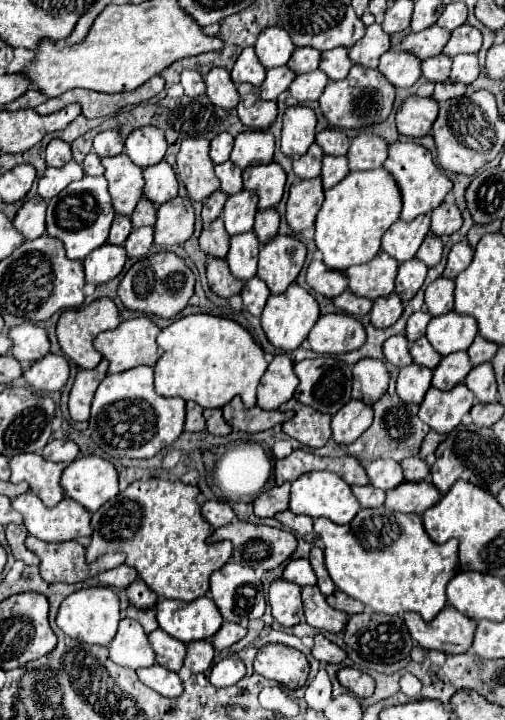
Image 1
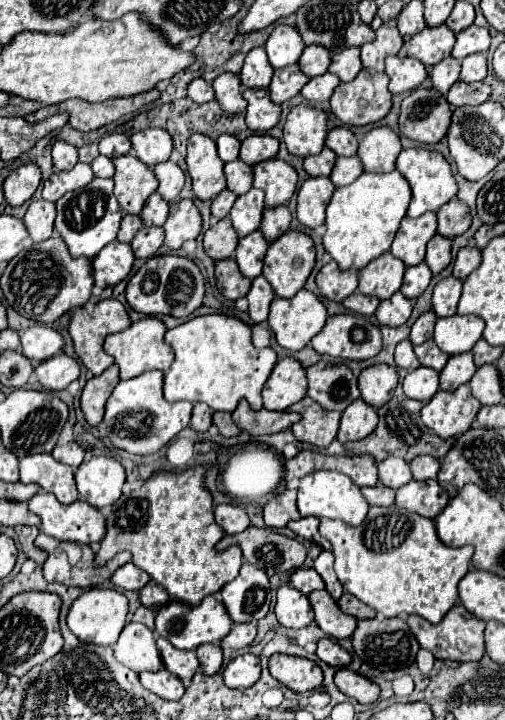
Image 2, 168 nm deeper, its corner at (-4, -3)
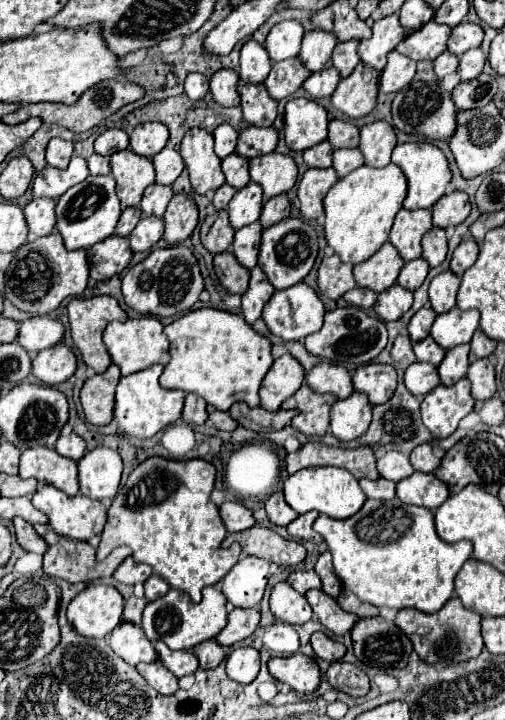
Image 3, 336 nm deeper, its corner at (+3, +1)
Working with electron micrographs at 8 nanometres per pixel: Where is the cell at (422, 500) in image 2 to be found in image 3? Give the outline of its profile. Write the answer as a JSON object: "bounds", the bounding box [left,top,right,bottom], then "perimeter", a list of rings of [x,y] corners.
{"bounds":[397,472,449,508],"perimeter":[[[413,472],[409,478],[397,482],[397,498],[405,504],[415,504],[423,508],[437,508],[449,496],[447,484],[443,484],[435,474]]]}

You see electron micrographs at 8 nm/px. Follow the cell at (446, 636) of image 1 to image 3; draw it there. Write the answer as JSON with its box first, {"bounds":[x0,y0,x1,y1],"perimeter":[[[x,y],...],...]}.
{"bounds":[395,598,483,664],"perimeter":[[[451,598],[439,612],[435,614],[423,614],[415,608],[399,610],[395,624],[407,634],[407,638],[413,642],[415,652],[421,656],[421,660],[429,664],[437,662],[465,662],[469,658],[475,658],[483,650],[483,638],[481,638],[481,616],[477,612],[471,612],[463,608],[459,598]]]}

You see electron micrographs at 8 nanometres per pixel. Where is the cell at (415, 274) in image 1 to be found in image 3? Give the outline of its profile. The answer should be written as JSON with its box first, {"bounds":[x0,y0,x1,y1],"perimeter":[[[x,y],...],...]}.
{"bounds":[397,258,429,292],"perimeter":[[[423,258],[405,262],[405,266],[399,272],[397,284],[403,286],[403,288],[407,288],[407,290],[411,290],[411,292],[415,292],[423,284],[427,272],[429,272],[429,264]]]}

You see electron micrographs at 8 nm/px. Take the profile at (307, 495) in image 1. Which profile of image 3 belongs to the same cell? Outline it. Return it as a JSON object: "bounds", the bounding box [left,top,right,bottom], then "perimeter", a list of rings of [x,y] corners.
{"bounds":[283,466,367,518],"perimeter":[[[335,466],[305,468],[305,470],[299,470],[299,472],[291,474],[283,482],[283,494],[285,494],[287,504],[293,510],[297,510],[299,514],[305,514],[309,510],[317,510],[317,512],[321,512],[321,514],[325,514],[329,518],[349,518],[367,500],[367,496],[359,488],[357,478],[353,474],[349,474],[347,470],[335,468]]]}

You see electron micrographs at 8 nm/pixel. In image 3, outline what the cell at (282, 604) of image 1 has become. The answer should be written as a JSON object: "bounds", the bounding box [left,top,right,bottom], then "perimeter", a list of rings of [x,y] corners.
{"bounds":[269,582,313,624],"perimeter":[[[279,582],[273,588],[269,604],[271,604],[273,616],[287,624],[305,624],[313,616],[305,596],[293,590],[287,582]]]}

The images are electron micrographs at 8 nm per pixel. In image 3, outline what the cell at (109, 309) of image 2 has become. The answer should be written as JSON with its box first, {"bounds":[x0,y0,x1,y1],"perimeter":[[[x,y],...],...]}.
{"bounds":[67,296,127,372],"perimeter":[[[95,296],[95,298],[73,298],[67,306],[67,314],[69,314],[69,326],[71,326],[71,338],[75,348],[79,350],[83,362],[93,368],[95,372],[105,372],[107,366],[111,364],[111,356],[107,352],[107,348],[103,350],[103,340],[101,334],[105,330],[105,326],[113,320],[127,320],[127,314],[121,310],[119,302],[113,296]]]}

